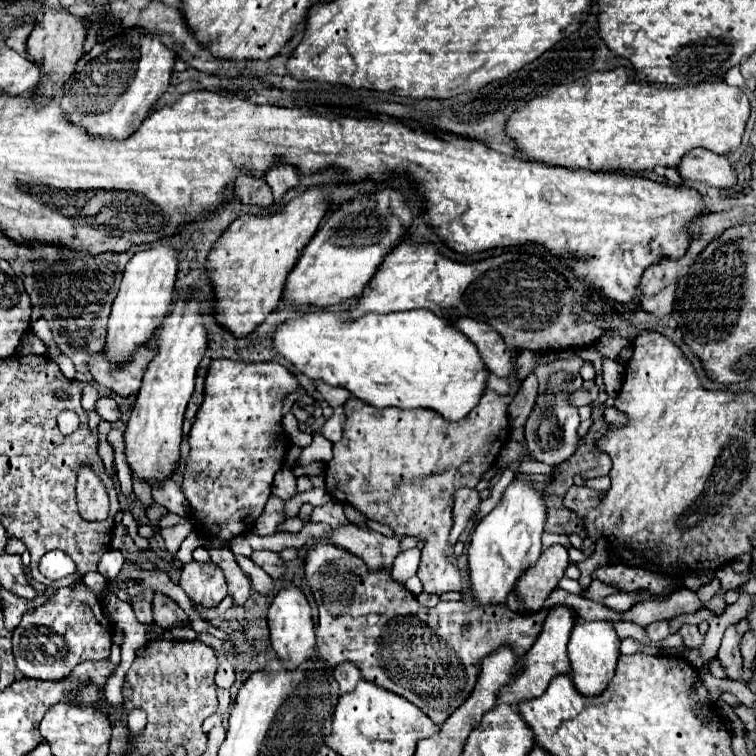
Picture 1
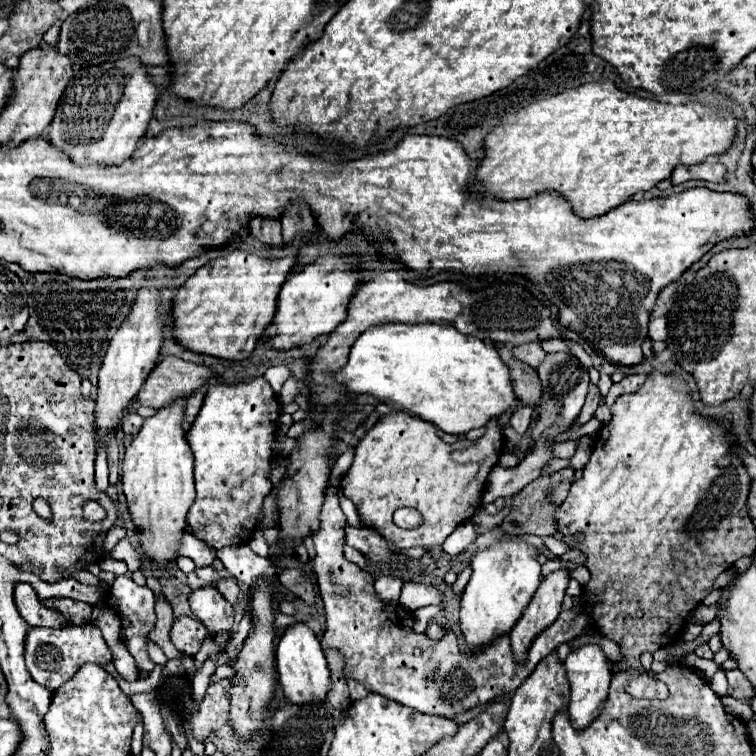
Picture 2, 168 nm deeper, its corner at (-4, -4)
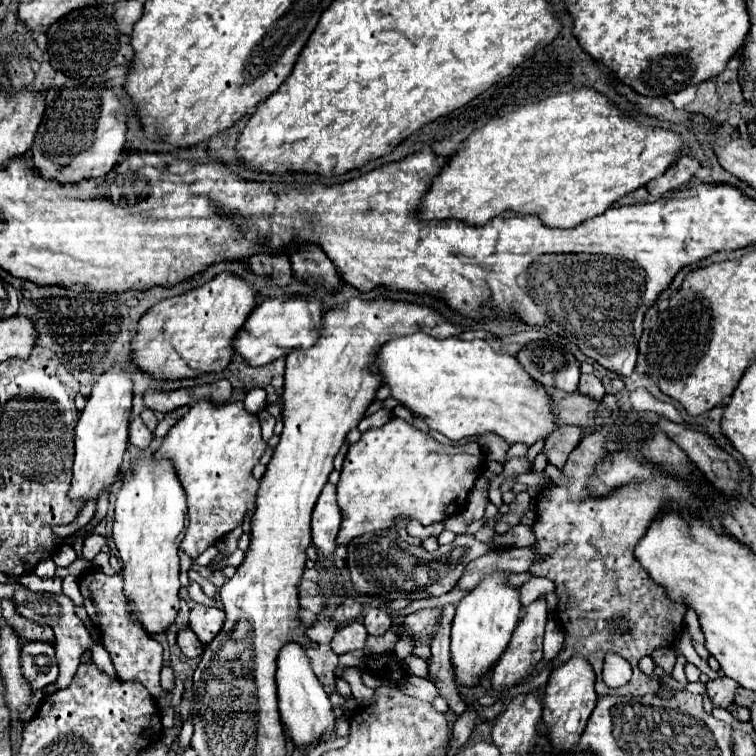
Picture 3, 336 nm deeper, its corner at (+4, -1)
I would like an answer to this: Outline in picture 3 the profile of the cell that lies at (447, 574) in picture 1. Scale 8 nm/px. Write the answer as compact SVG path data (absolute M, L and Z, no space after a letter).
M398 417L390 419L380 429L362 433L360 441L350 445L340 471L340 481L336 485L338 505L342 511L336 545L348 545L354 537L388 527L396 527L404 541L420 545L420 539L406 533L404 523L394 521L418 519L426 527L448 519L458 513L462 505L466 505L466 497L480 475L482 450L473 441L459 446L457 451L460 453L442 453L438 441Z

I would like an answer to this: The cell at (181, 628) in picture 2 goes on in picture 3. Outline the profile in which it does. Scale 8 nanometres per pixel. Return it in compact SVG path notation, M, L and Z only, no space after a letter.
M182 629L178 633L178 647L182 649L182 653L188 657L188 659L194 659L198 655L202 655L204 651L204 645L200 645L198 637L190 631L190 629Z

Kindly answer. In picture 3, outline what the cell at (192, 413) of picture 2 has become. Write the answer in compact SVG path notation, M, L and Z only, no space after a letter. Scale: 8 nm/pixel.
M180 407L180 409L176 409L176 411L170 411L170 413L158 423L158 427L156 427L156 431L154 431L154 437L156 437L156 439L162 439L186 413L188 413L188 407Z

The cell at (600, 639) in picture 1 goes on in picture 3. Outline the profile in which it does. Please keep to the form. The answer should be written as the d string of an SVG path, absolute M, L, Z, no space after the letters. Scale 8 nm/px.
M580 655L570 657L562 667L552 671L546 691L544 691L544 699L542 699L544 715L542 715L538 729L542 735L546 733L550 745L556 751L572 751L574 745L578 743L580 735L584 733L586 723L588 723L588 719L596 707L596 699L598 699L596 691L594 691L594 679L596 679L596 675L594 675L592 667Z

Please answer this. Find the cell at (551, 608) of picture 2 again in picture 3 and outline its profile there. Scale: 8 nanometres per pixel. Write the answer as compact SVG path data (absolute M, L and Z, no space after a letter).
M540 597L538 601L534 601L532 605L528 605L524 609L524 617L518 623L512 641L508 645L508 649L504 651L504 655L500 657L500 661L494 667L492 673L492 689L510 689L514 685L518 685L522 679L526 679L534 667L542 661L542 637L544 637L544 625L546 625L546 603Z

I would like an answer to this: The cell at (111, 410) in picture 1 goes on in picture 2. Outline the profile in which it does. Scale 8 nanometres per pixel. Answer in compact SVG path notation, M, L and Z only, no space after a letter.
M136 412L124 414L124 418L122 418L122 430L124 430L124 434L136 434L140 430L142 422L144 422L144 418L138 416Z

